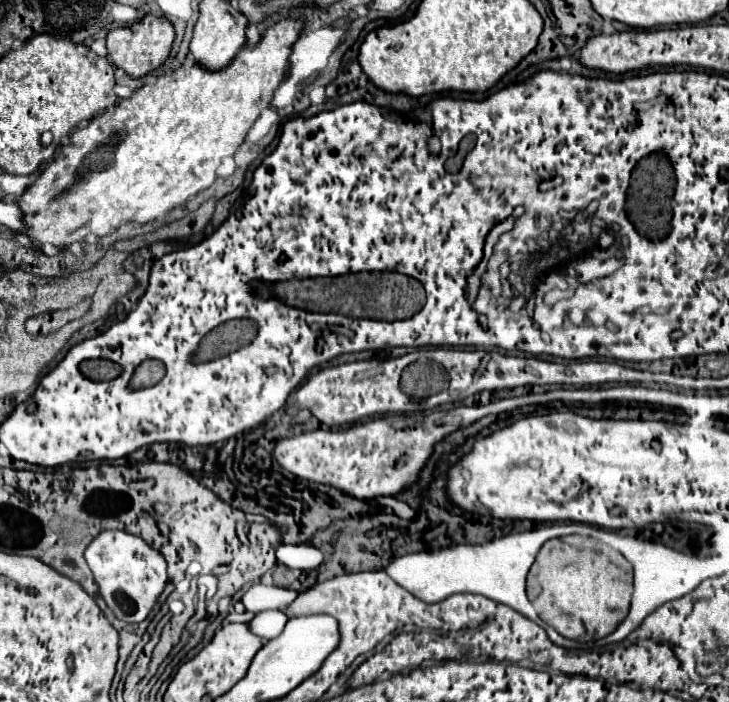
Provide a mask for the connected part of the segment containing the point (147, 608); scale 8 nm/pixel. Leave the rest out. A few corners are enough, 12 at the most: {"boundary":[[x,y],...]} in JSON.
{"boundary":[[102,531],[84,557],[118,619],[142,623],[168,583],[158,549]]}

